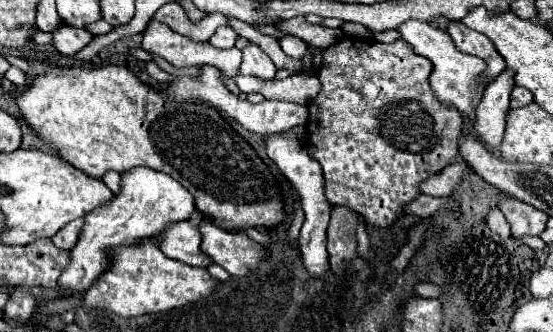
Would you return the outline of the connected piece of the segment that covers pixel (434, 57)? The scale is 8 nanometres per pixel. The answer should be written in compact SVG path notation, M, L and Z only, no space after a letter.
M407 20L401 26L397 26L397 32L401 34L401 38L407 44L411 44L415 54L425 56L433 64L429 84L433 86L433 92L437 94L437 98L441 102L445 102L445 104L455 106L459 112L465 112L469 118L473 118L475 116L475 106L479 104L479 100L483 96L483 88L477 84L477 76L481 74L481 70L485 70L485 62L481 58L477 58L477 56L459 52L447 32L431 28L425 22Z

